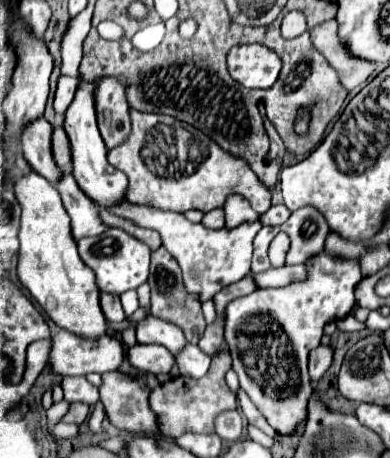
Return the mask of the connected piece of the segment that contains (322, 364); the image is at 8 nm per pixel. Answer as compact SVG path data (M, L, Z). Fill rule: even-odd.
M320 345L320 347L316 347L316 349L310 351L310 363L308 363L308 367L310 367L310 379L312 379L312 383L318 383L320 377L328 371L328 367L332 365L332 355L334 355L334 351L332 351L330 345Z

